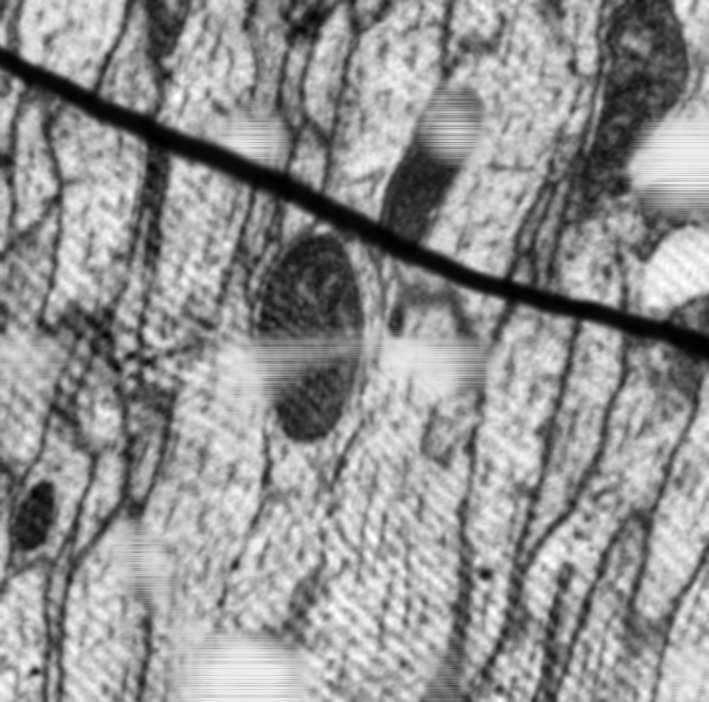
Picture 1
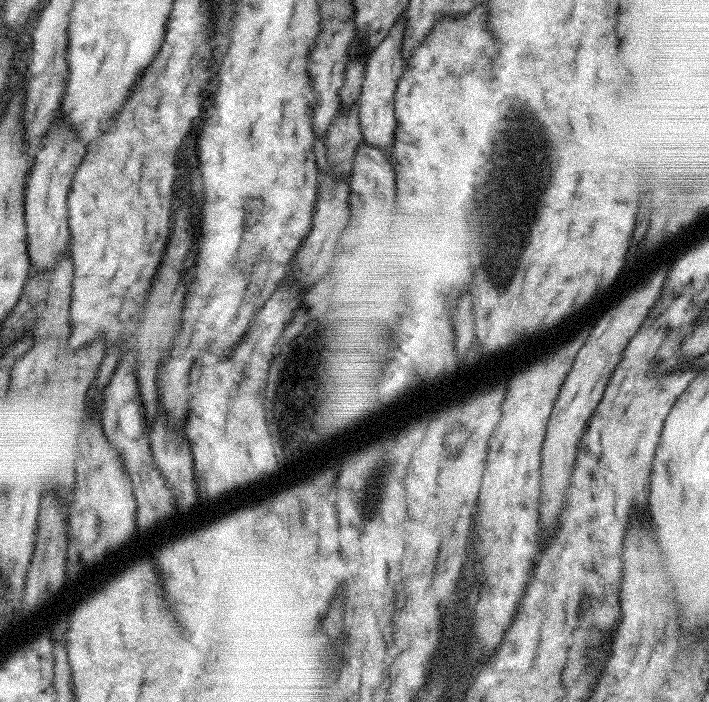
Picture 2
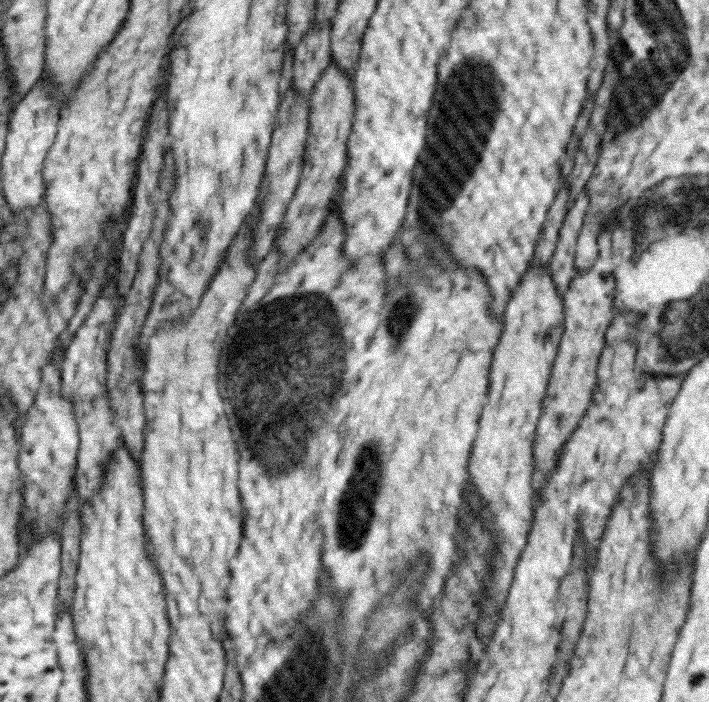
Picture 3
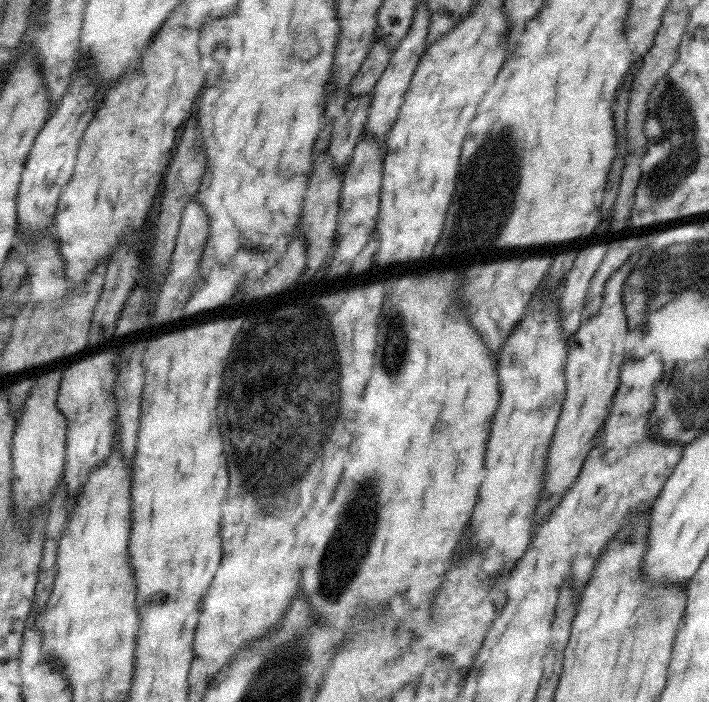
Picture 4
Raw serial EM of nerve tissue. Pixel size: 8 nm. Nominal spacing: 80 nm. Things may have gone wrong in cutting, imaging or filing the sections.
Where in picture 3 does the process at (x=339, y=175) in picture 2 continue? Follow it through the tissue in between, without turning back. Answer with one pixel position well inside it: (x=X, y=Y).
(x=310, y=57)

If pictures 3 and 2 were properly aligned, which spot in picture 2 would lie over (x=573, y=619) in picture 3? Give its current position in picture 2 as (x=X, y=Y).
(x=604, y=626)

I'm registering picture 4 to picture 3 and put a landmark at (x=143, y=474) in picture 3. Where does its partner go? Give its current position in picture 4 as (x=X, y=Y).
(x=128, y=509)

